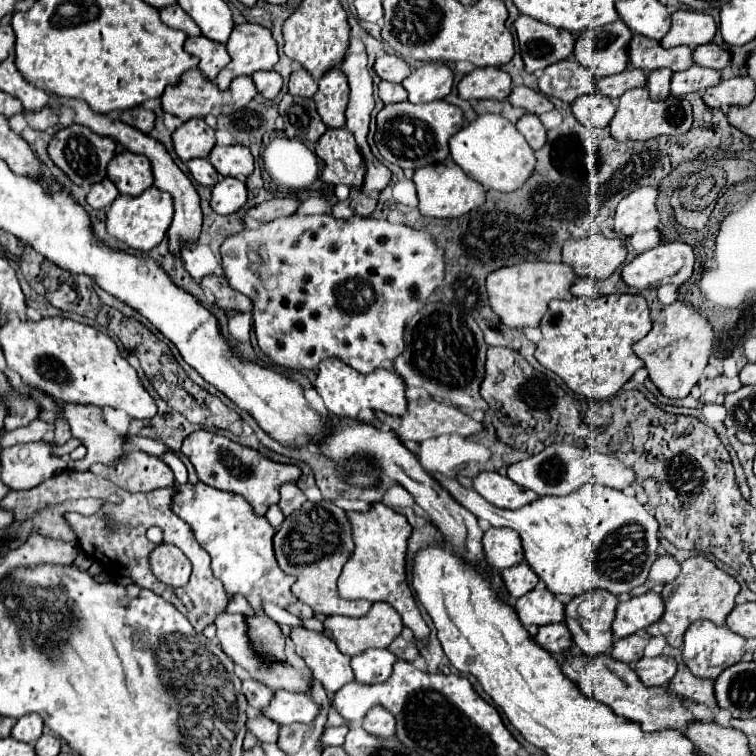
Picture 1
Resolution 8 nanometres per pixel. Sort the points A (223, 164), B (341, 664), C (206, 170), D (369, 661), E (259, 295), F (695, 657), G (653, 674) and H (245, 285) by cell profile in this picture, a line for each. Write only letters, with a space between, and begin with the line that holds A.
A
B
C
D
E H
F
G

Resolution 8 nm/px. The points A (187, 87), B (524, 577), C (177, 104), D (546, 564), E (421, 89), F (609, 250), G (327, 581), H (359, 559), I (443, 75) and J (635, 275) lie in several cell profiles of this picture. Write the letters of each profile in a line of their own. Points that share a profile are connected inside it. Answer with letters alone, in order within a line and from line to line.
A C
B
D
E I
F
G
H
J

